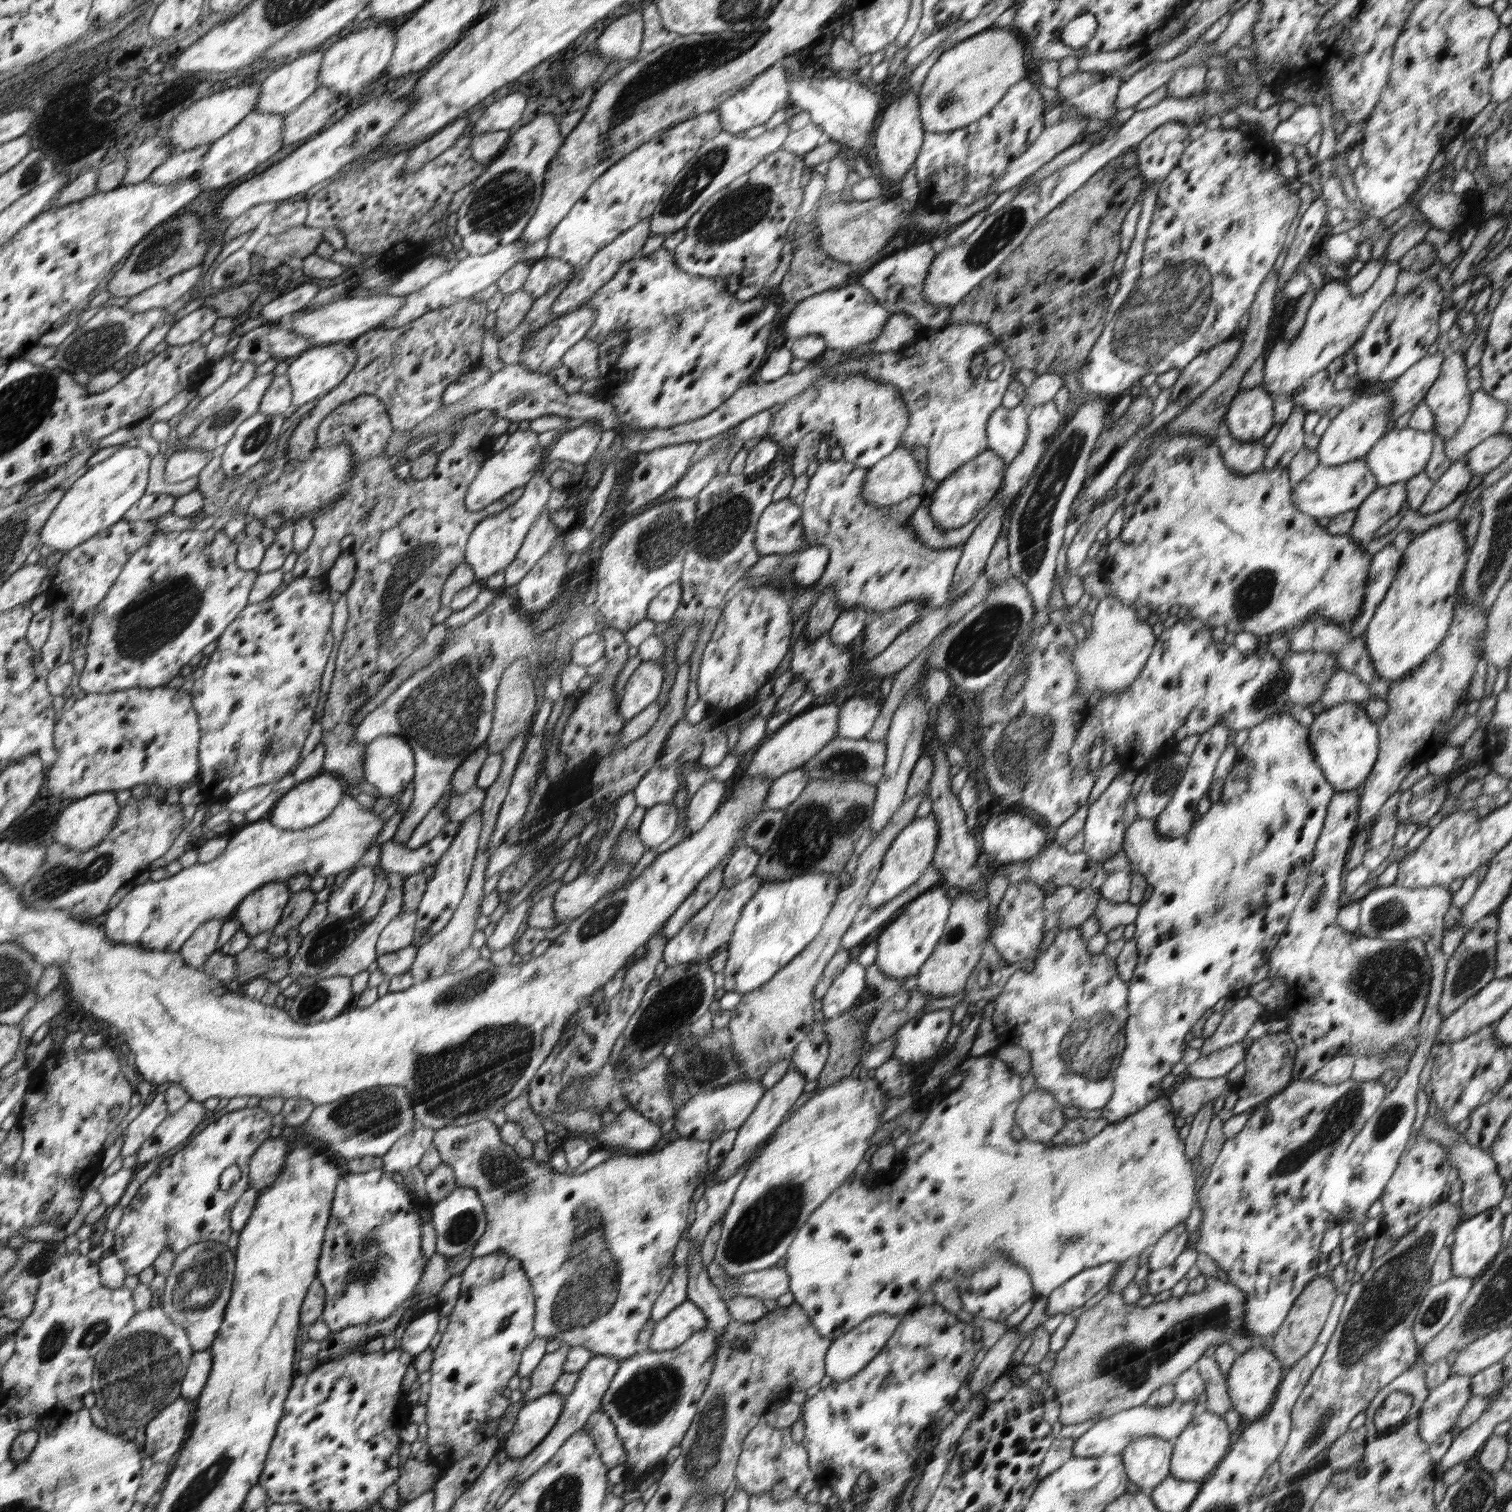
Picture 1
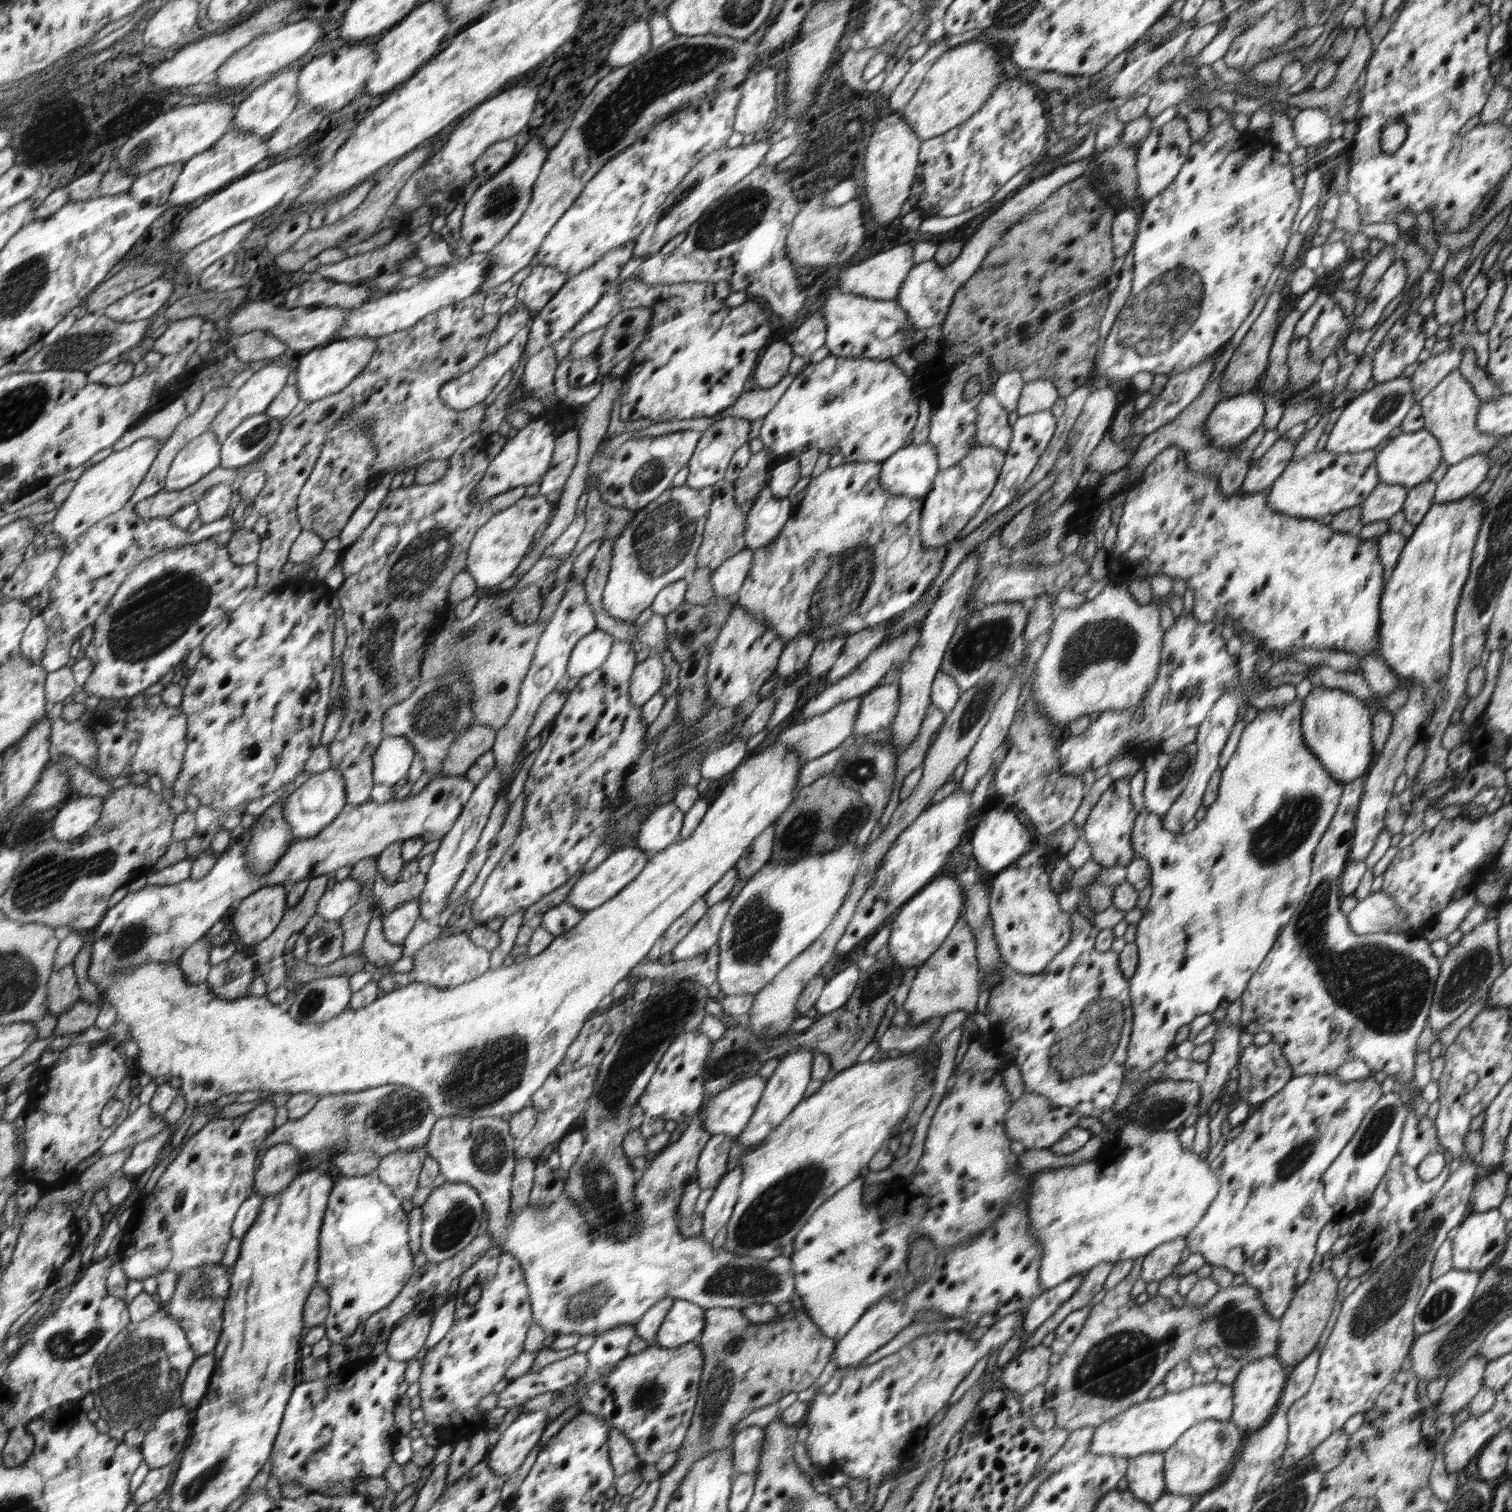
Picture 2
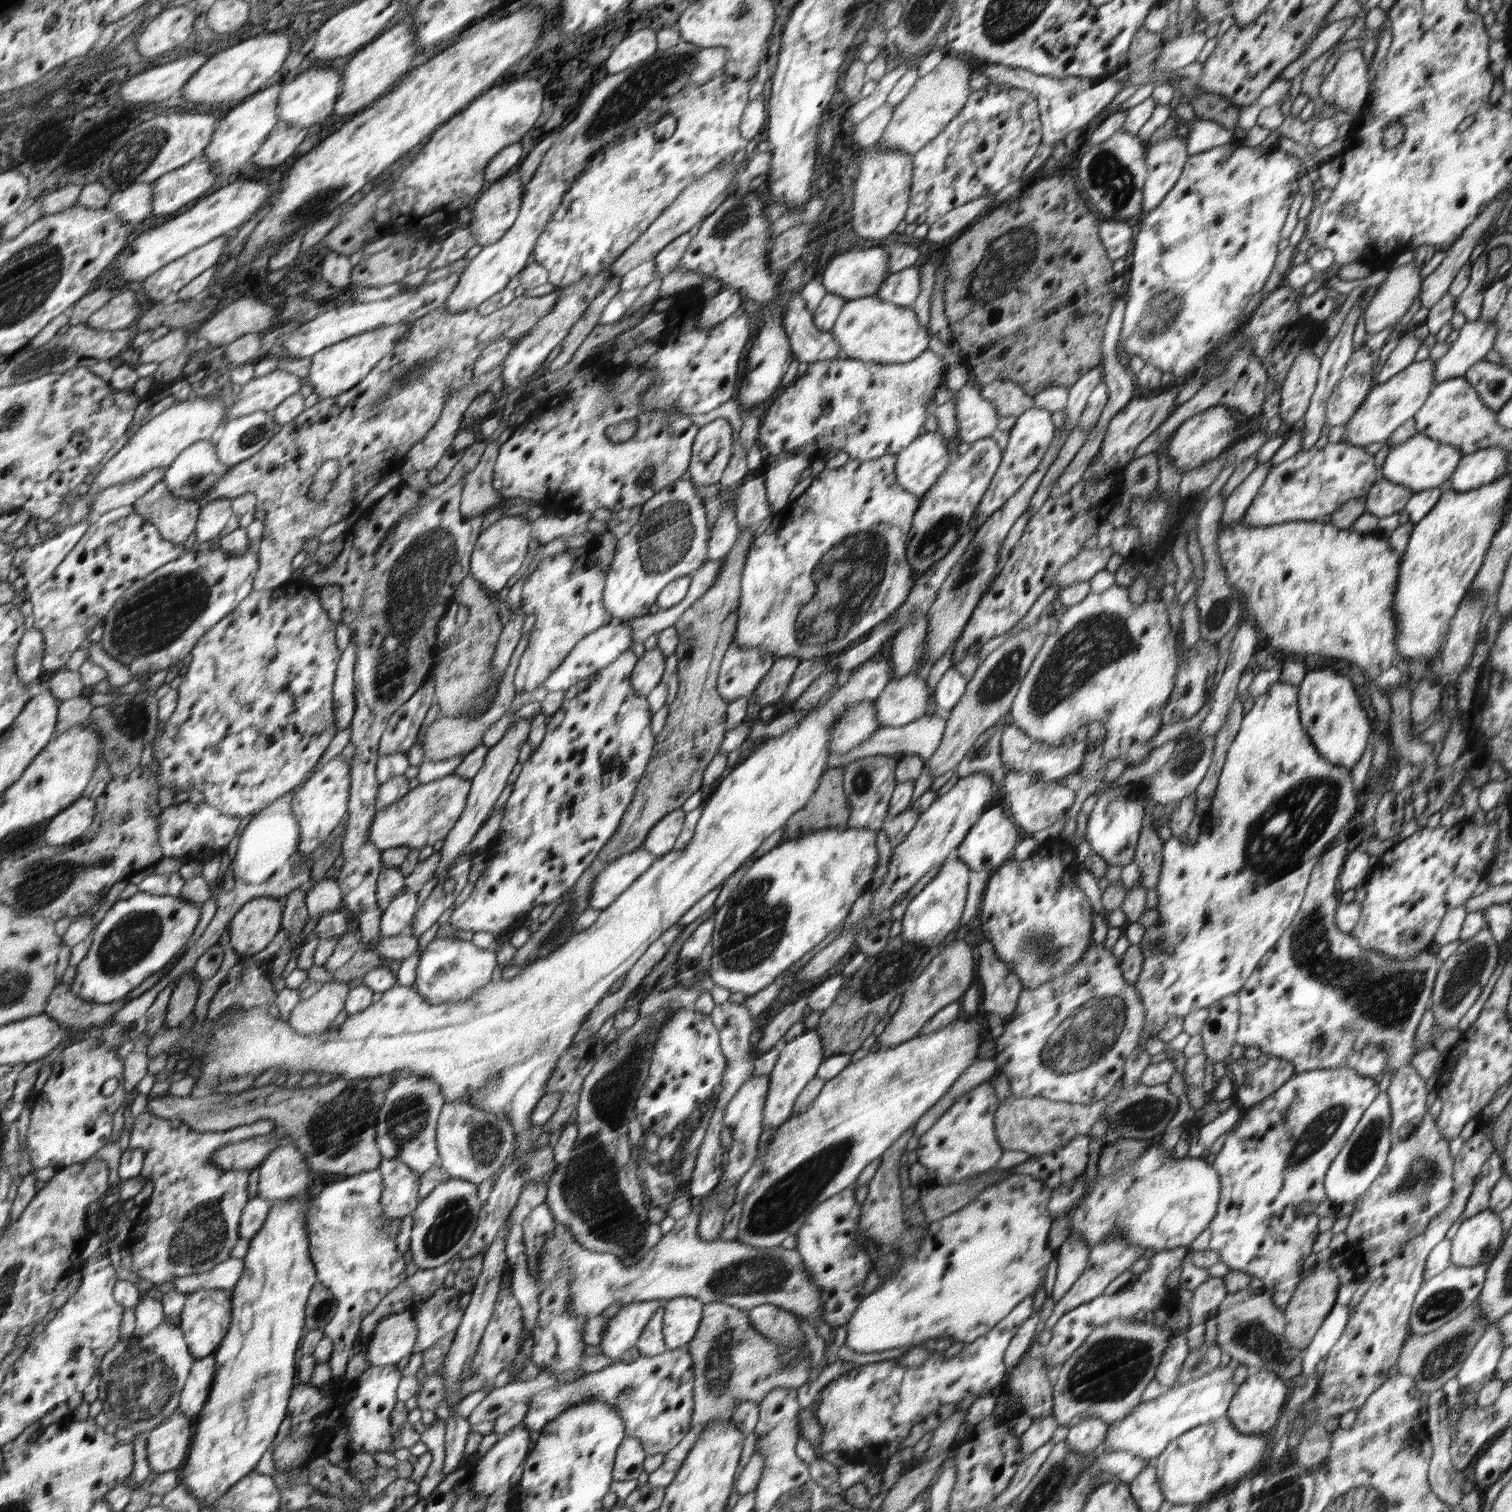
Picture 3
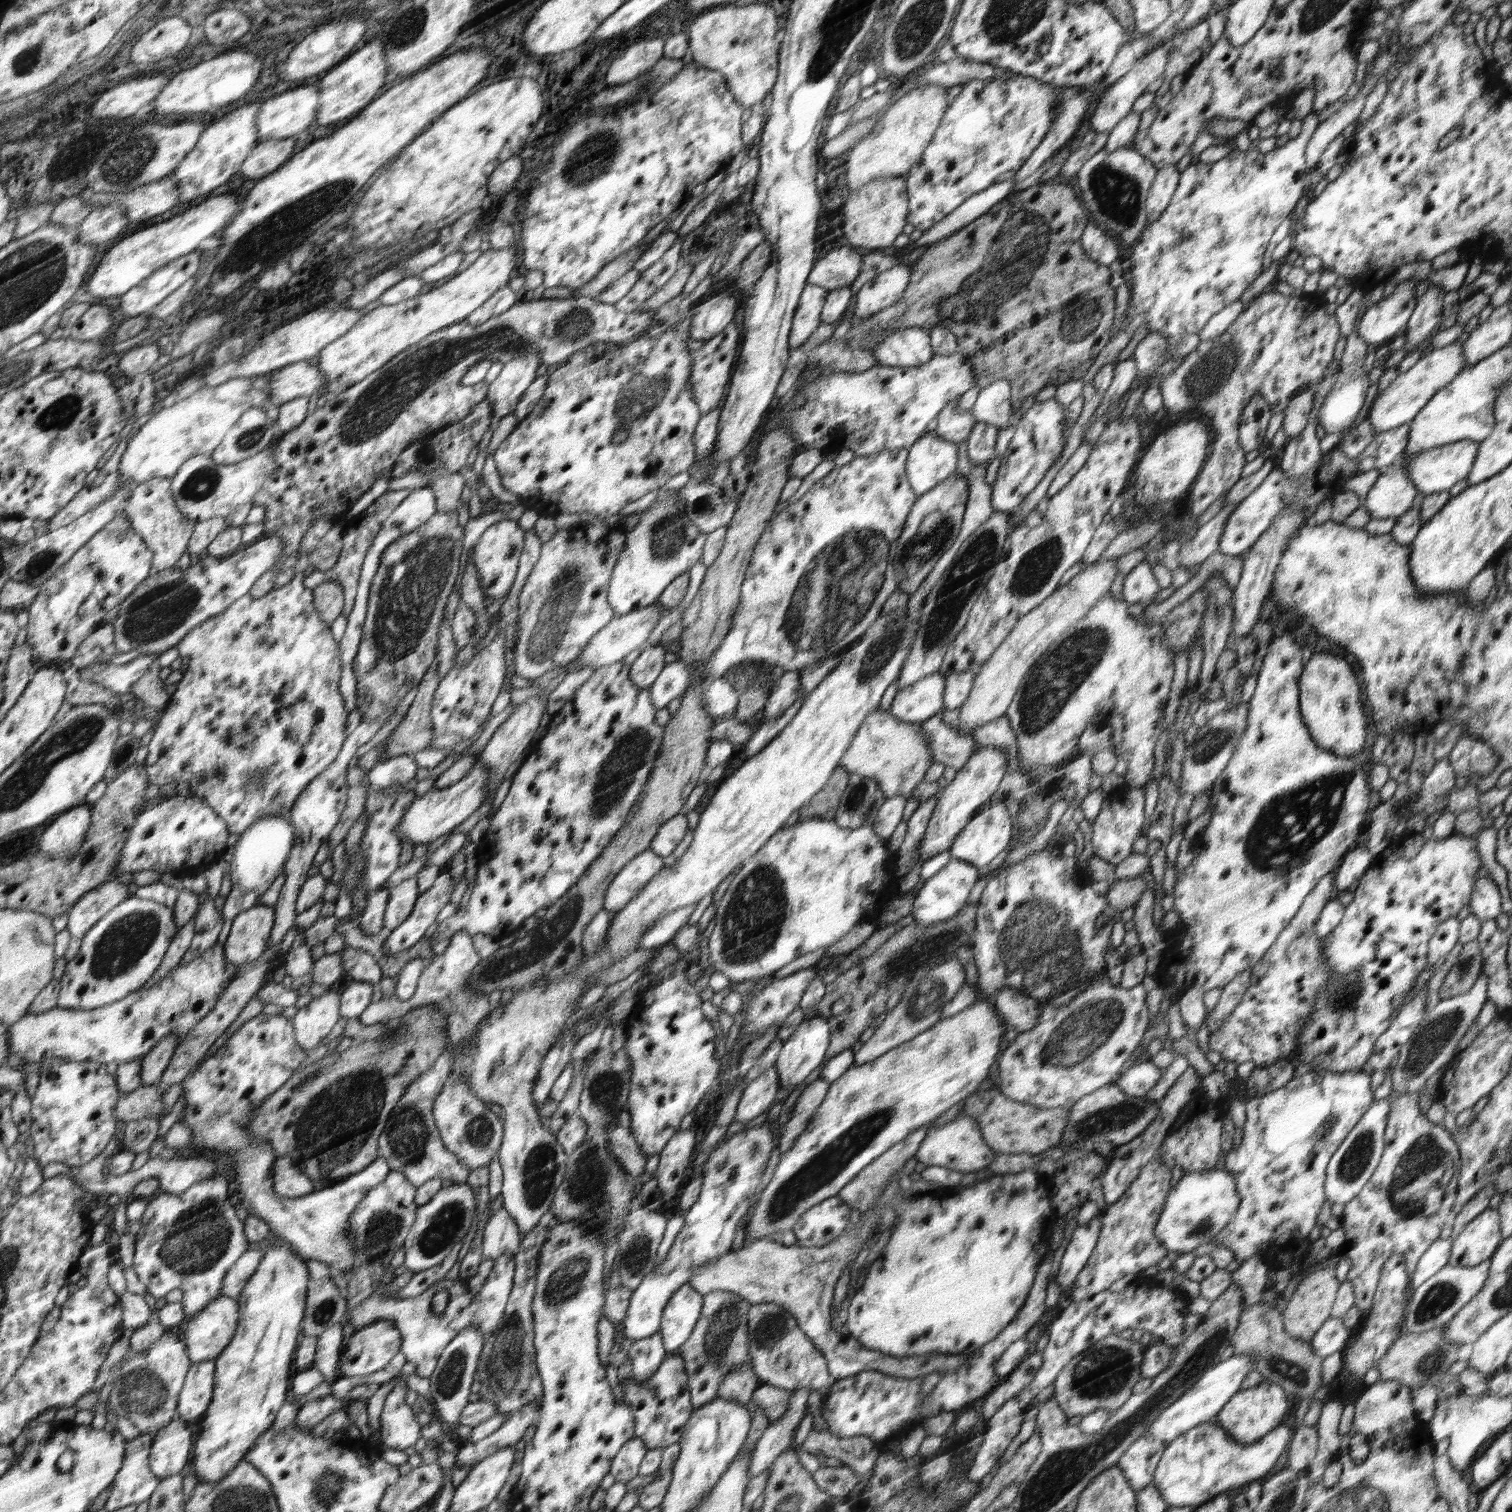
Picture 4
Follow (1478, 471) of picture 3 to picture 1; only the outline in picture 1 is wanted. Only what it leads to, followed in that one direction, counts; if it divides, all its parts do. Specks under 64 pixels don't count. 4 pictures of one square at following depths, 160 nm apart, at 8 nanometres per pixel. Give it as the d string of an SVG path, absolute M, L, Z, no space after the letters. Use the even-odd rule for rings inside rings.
M1458 459L1453 462L1434 483L1418 512L1423 515L1434 514L1434 512L1446 508L1458 496L1466 492L1472 476L1473 472L1466 461Z

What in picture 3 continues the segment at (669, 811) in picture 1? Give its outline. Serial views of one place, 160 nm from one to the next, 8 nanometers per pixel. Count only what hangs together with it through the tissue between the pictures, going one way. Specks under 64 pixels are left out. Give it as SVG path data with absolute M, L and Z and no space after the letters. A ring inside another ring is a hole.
M682 809L672 811L652 827L648 837L643 841L642 848L658 857L668 854L674 849L684 822L685 813Z

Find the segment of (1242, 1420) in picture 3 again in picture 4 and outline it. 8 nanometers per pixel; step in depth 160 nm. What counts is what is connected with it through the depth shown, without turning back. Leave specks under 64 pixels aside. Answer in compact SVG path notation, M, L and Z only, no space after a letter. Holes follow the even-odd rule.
M1264 1382L1254 1388L1239 1391L1216 1414L1214 1421L1238 1444L1252 1444L1281 1424L1288 1412L1287 1394L1274 1383Z

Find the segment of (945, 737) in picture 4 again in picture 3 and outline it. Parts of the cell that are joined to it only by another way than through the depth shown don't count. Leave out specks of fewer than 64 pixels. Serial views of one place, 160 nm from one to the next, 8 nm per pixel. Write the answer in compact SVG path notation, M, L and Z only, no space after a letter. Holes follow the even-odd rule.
M936 712L931 715L924 715L919 720L912 721L908 725L904 726L892 726L879 728L869 740L863 742L855 750L851 750L848 754L834 754L828 756L828 762L824 765L824 774L832 769L842 769L853 761L865 758L870 755L896 755L902 756L906 754L917 754L922 758L922 761L926 764L926 761L932 757L933 752L936 752L937 746L941 743L947 717Z

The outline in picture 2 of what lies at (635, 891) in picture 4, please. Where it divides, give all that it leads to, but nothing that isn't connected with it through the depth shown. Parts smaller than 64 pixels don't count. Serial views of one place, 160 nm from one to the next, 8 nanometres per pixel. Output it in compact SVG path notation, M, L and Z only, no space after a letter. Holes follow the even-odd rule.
M637 846L614 850L598 867L590 873L579 877L578 882L568 892L566 903L574 906L580 912L598 909L604 902L611 901L628 884L635 880L643 872L651 854L639 849Z

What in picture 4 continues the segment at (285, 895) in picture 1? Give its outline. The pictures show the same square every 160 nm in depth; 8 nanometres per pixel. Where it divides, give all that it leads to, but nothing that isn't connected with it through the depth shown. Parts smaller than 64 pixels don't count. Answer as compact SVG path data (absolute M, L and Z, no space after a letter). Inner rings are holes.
M255 905L236 917L226 942L227 960L236 966L255 961L270 944L275 907Z

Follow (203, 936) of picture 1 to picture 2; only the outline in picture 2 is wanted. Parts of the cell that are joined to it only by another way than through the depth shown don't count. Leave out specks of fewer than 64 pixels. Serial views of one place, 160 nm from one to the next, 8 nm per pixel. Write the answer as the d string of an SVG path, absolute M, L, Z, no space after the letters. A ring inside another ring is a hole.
M206 937L191 946L180 960L182 970L187 974L187 980L192 984L202 984L209 980L211 970L212 944Z

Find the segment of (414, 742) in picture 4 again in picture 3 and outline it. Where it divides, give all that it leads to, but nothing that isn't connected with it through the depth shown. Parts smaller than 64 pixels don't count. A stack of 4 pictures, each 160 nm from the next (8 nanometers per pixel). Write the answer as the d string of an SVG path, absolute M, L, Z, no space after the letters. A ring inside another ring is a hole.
M527 616L524 619L524 624L522 625L522 634L520 635L520 640L515 646L513 653L511 654L511 659L509 660L508 668L506 668L503 677L501 678L501 683L497 688L497 694L491 707L480 717L476 719L470 718L468 716L458 716L458 717L444 717L437 716L436 719L426 726L424 730L423 739L421 744L424 750L424 760L438 762L441 760L448 760L450 758L456 757L460 754L465 756L471 752L473 748L482 745L482 736L491 725L493 725L502 715L508 712L509 705L511 704L515 695L515 686L513 683L513 678L515 675L515 670L517 669L520 657L526 648L528 639L530 638L530 633L532 632L533 626L535 625L535 617Z

